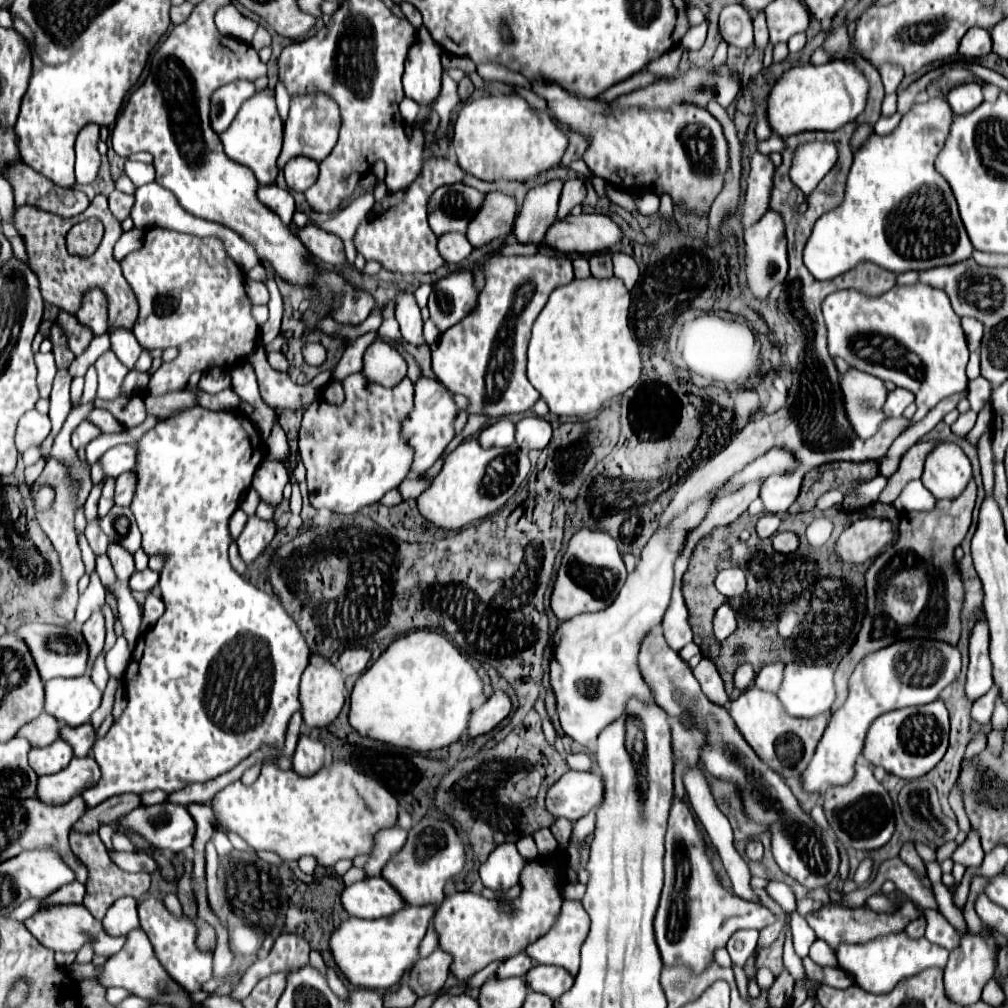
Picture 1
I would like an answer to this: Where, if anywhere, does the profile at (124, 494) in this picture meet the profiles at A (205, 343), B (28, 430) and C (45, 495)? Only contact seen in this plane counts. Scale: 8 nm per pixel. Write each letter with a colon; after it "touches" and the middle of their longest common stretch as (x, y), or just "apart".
A: apart
B: apart
C: apart

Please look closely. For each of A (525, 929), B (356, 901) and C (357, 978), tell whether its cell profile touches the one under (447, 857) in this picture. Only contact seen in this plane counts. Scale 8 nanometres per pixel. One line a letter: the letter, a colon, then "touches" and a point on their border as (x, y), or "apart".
A: touches (442, 900)
B: touches (394, 888)
C: touches (421, 905)

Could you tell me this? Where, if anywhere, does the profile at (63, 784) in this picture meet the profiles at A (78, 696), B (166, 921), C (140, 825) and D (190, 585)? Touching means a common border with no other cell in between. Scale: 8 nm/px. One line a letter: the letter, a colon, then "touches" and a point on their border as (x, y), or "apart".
A: apart
B: apart
C: apart
D: touches (99, 771)

